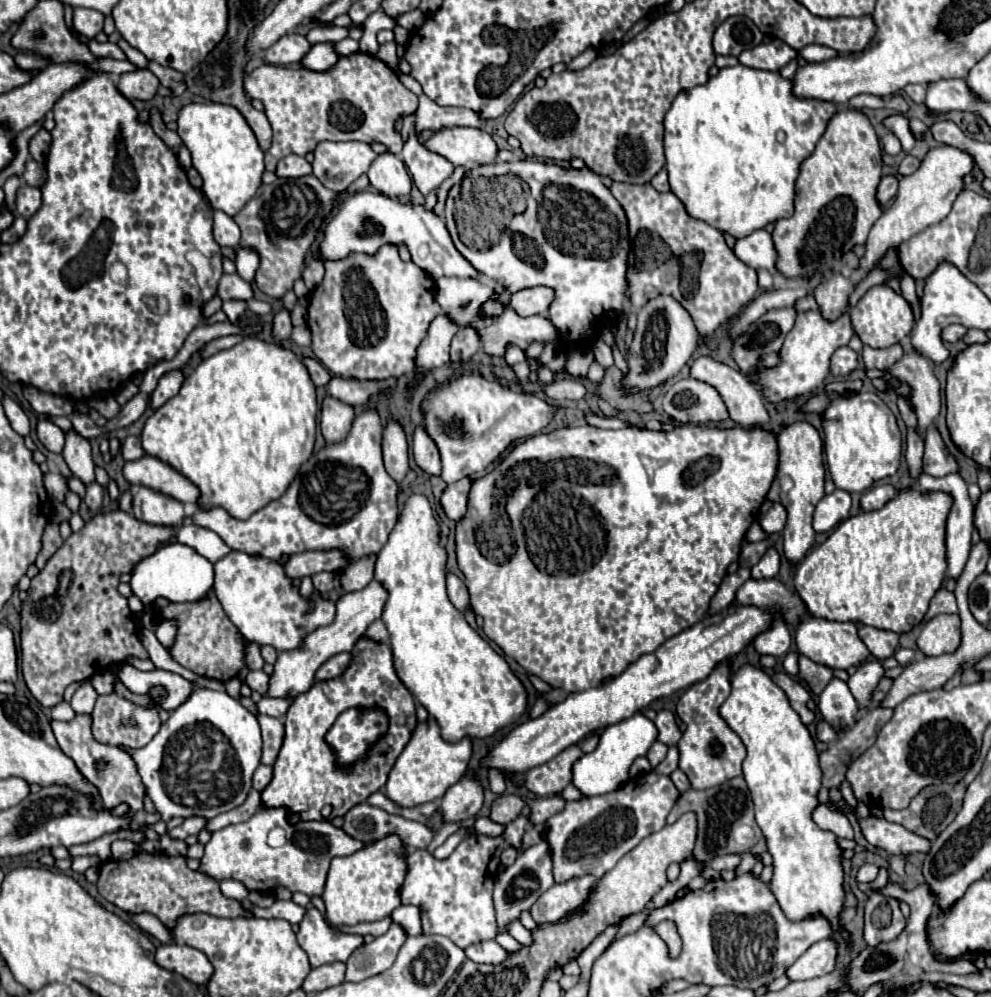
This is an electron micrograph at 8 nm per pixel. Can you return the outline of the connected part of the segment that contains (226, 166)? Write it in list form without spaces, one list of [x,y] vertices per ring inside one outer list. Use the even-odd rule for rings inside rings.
[[[190,103],[178,115],[178,135],[192,153],[192,165],[204,181],[204,195],[212,209],[220,209],[234,217],[262,183],[264,153],[254,137],[254,131],[242,113],[222,103]]]

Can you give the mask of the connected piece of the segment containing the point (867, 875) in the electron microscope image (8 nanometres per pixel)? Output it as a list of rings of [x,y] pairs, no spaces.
[[[866,863],[866,865],[862,865],[862,867],[858,869],[858,873],[856,873],[856,881],[858,881],[858,883],[870,883],[870,881],[876,879],[876,875],[878,875],[878,867]]]

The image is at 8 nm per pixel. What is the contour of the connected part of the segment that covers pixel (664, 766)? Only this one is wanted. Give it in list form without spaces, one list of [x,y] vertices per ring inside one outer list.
[[[670,745],[670,749],[668,749],[668,755],[666,755],[666,759],[654,769],[656,773],[666,773],[666,775],[670,775],[676,767],[678,767],[678,747],[676,745]]]

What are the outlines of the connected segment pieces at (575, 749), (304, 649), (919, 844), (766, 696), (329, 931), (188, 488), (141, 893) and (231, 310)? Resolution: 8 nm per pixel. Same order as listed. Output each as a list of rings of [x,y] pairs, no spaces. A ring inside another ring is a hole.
[[[572,745],[562,753],[558,753],[548,763],[528,769],[524,773],[526,789],[538,797],[558,795],[570,783],[570,765],[578,757],[582,757],[582,749],[578,745]]]
[[[372,581],[362,591],[342,593],[340,599],[336,601],[336,619],[334,619],[334,623],[318,627],[312,633],[308,633],[302,639],[300,647],[290,649],[290,651],[278,651],[278,659],[274,663],[274,673],[270,675],[270,687],[268,687],[266,695],[292,701],[300,693],[306,693],[314,685],[314,675],[320,669],[320,665],[326,663],[330,657],[342,653],[342,651],[352,651],[356,641],[364,635],[366,627],[382,615],[382,605],[384,603],[386,603],[386,591],[376,581]]]
[[[866,817],[858,819],[862,835],[866,841],[878,849],[884,849],[890,855],[912,855],[912,853],[928,853],[930,841],[910,833],[898,823],[890,823],[884,817]]]
[[[742,665],[738,671],[732,673],[730,679],[732,691],[728,699],[720,705],[720,717],[728,723],[728,727],[742,739],[746,745],[746,759],[742,765],[744,779],[752,793],[752,801],[756,805],[756,821],[766,837],[768,851],[774,863],[774,877],[770,881],[770,889],[776,895],[782,911],[792,921],[800,921],[812,913],[822,913],[830,917],[834,929],[838,929],[838,917],[842,911],[842,867],[840,867],[840,849],[836,845],[836,835],[830,831],[822,831],[810,817],[814,807],[818,805],[816,793],[820,789],[820,767],[818,767],[818,753],[814,747],[814,739],[810,731],[800,721],[798,713],[792,709],[786,693],[760,669],[754,665]]]
[[[316,907],[306,911],[296,937],[298,945],[306,951],[312,969],[332,961],[346,961],[364,943],[362,935],[340,933],[330,927]]]
[[[152,455],[142,457],[142,461],[126,463],[124,477],[132,485],[140,483],[154,491],[172,495],[182,503],[194,503],[194,505],[200,503],[200,489],[182,473],[178,473],[174,467]]]
[[[138,851],[126,861],[104,861],[98,869],[98,891],[104,899],[124,909],[126,913],[150,913],[162,921],[166,929],[174,929],[178,919],[192,913],[208,913],[216,917],[252,917],[248,909],[236,899],[222,895],[218,881],[206,873],[192,871],[186,865],[186,857],[166,855],[166,853],[146,853]]]
[[[230,299],[230,301],[224,301],[222,309],[224,309],[224,313],[228,315],[228,319],[230,319],[232,323],[236,323],[236,319],[246,311],[246,303],[244,303],[244,301]]]

